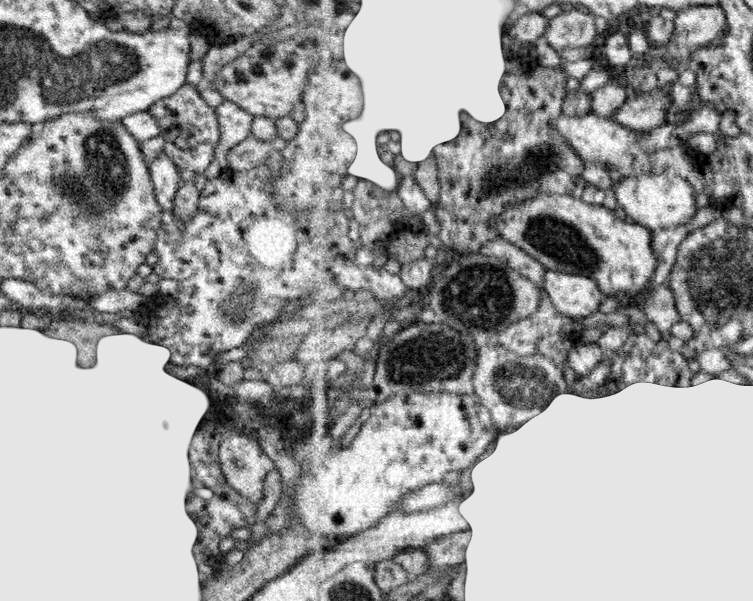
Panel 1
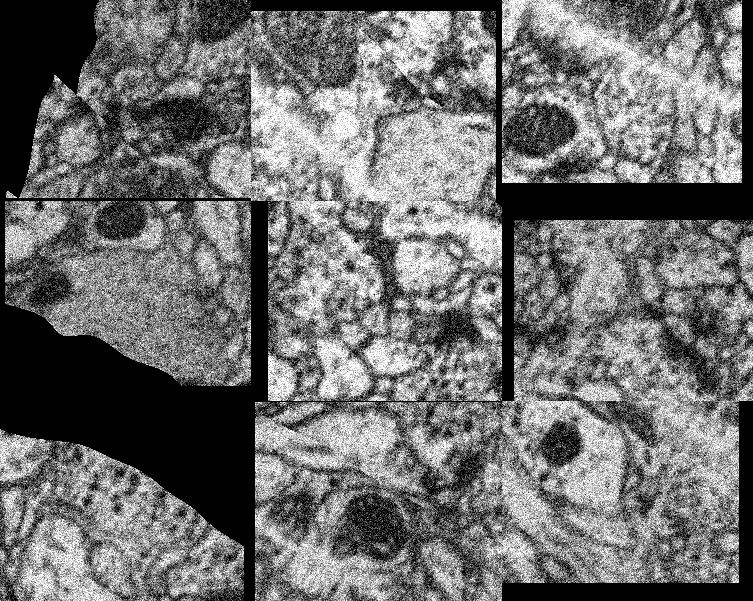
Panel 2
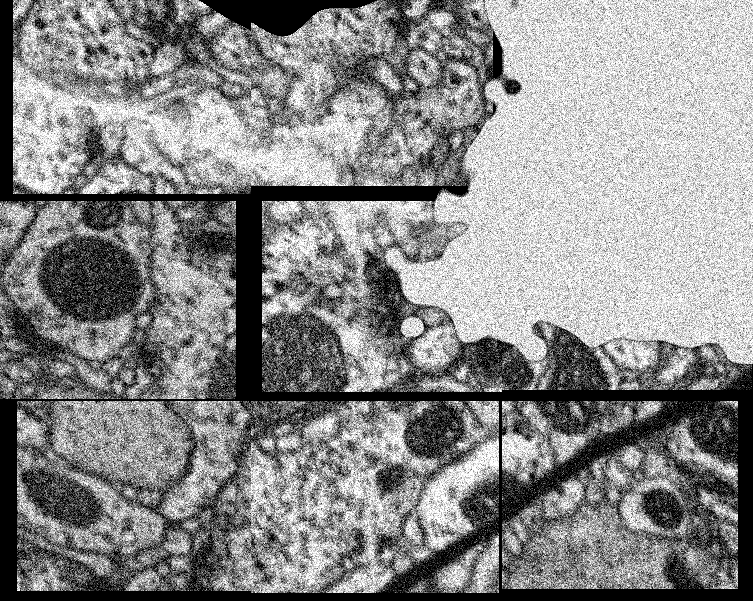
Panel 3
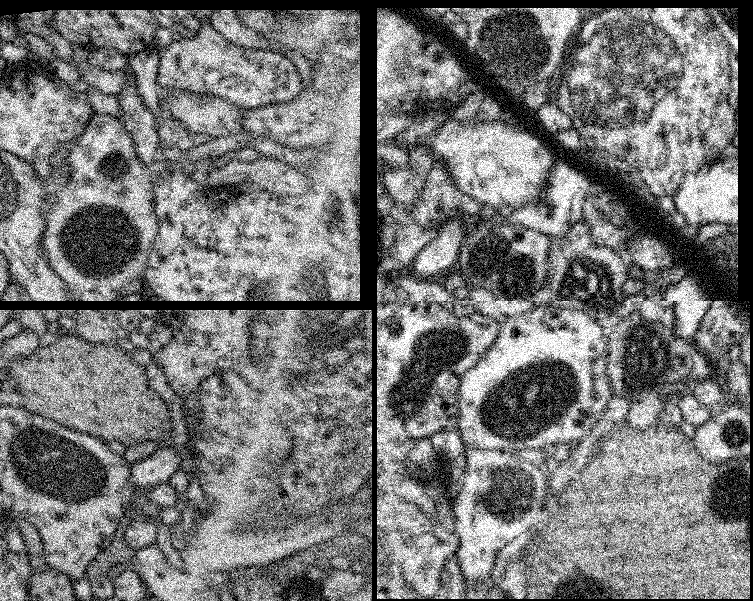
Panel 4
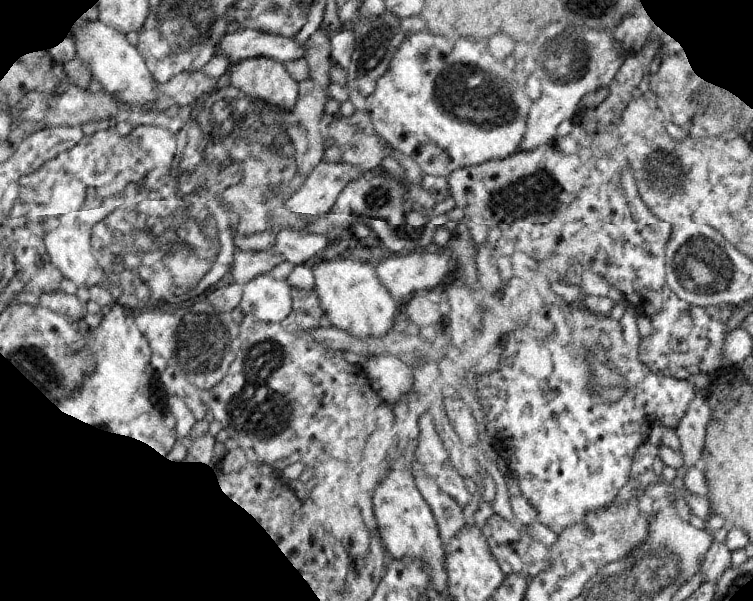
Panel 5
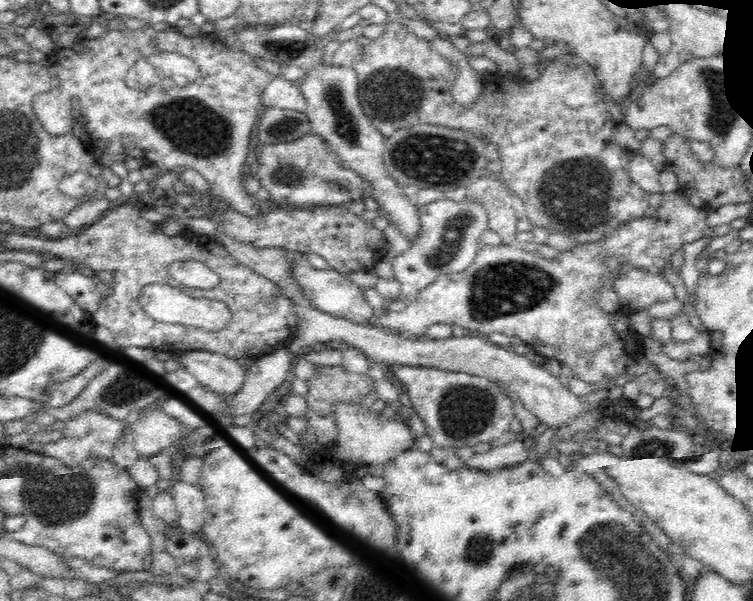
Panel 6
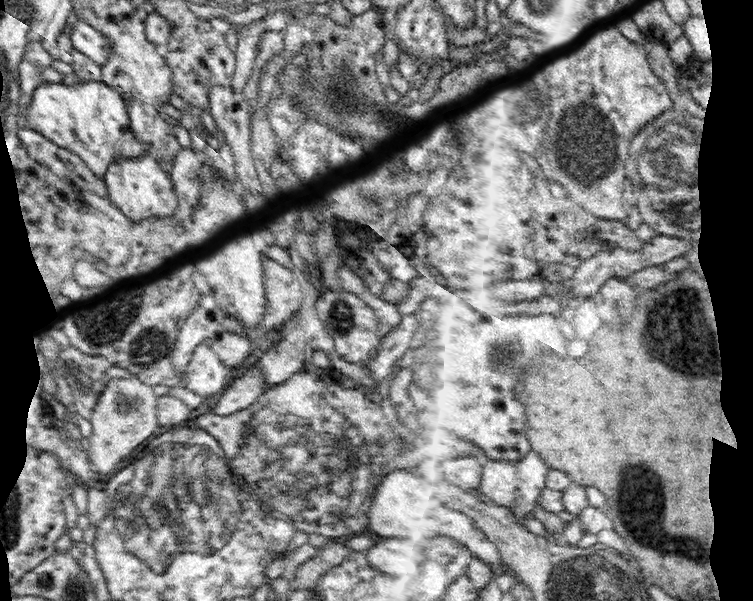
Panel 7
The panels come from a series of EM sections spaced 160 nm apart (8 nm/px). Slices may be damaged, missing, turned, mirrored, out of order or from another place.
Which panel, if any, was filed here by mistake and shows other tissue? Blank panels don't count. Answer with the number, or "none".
6

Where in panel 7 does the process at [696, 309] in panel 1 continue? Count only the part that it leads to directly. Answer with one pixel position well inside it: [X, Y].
[356, 592]

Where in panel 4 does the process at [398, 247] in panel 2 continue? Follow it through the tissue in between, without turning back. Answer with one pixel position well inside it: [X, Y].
[521, 44]

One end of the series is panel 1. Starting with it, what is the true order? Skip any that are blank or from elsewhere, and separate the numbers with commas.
1, 2, 3, 4, 5, 7

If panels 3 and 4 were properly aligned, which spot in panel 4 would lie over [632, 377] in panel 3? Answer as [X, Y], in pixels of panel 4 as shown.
[648, 274]

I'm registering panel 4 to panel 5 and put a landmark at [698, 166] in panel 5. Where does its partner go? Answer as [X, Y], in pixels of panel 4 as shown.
[327, 544]

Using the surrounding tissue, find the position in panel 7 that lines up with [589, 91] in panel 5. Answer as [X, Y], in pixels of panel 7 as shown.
[608, 270]

